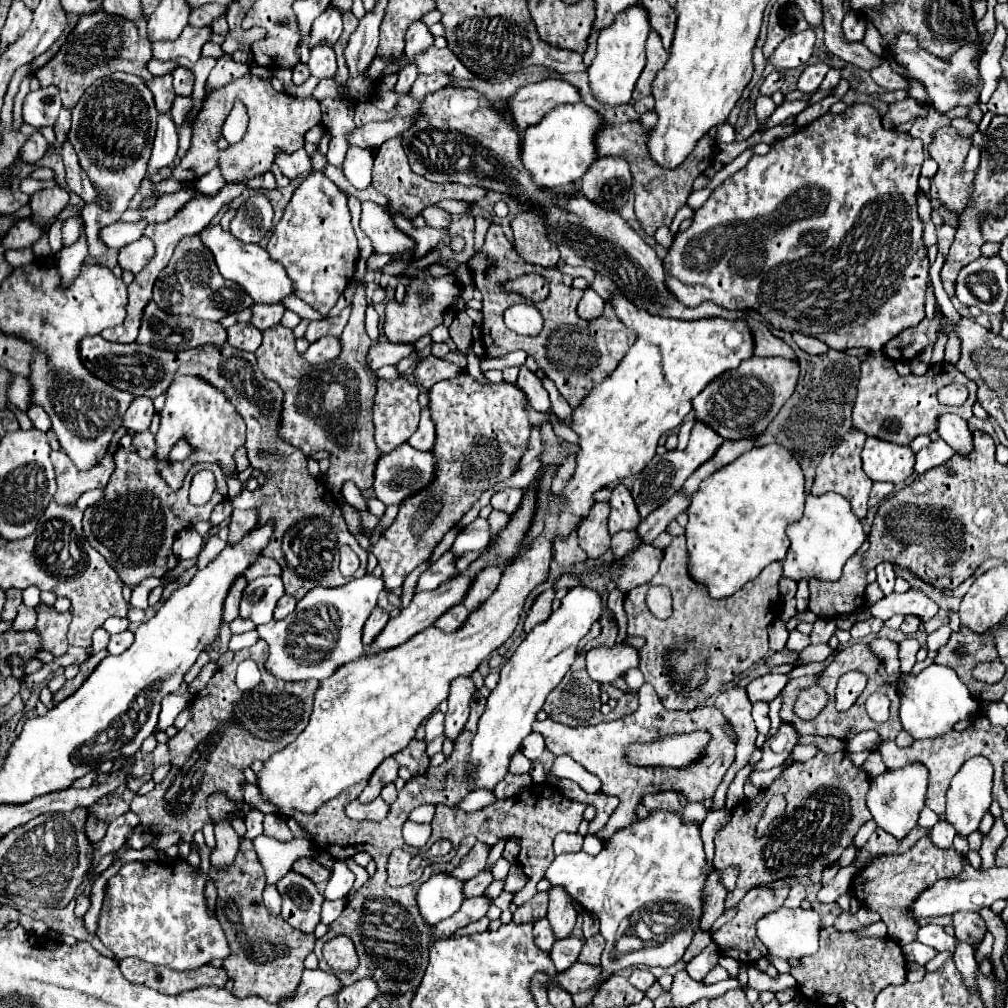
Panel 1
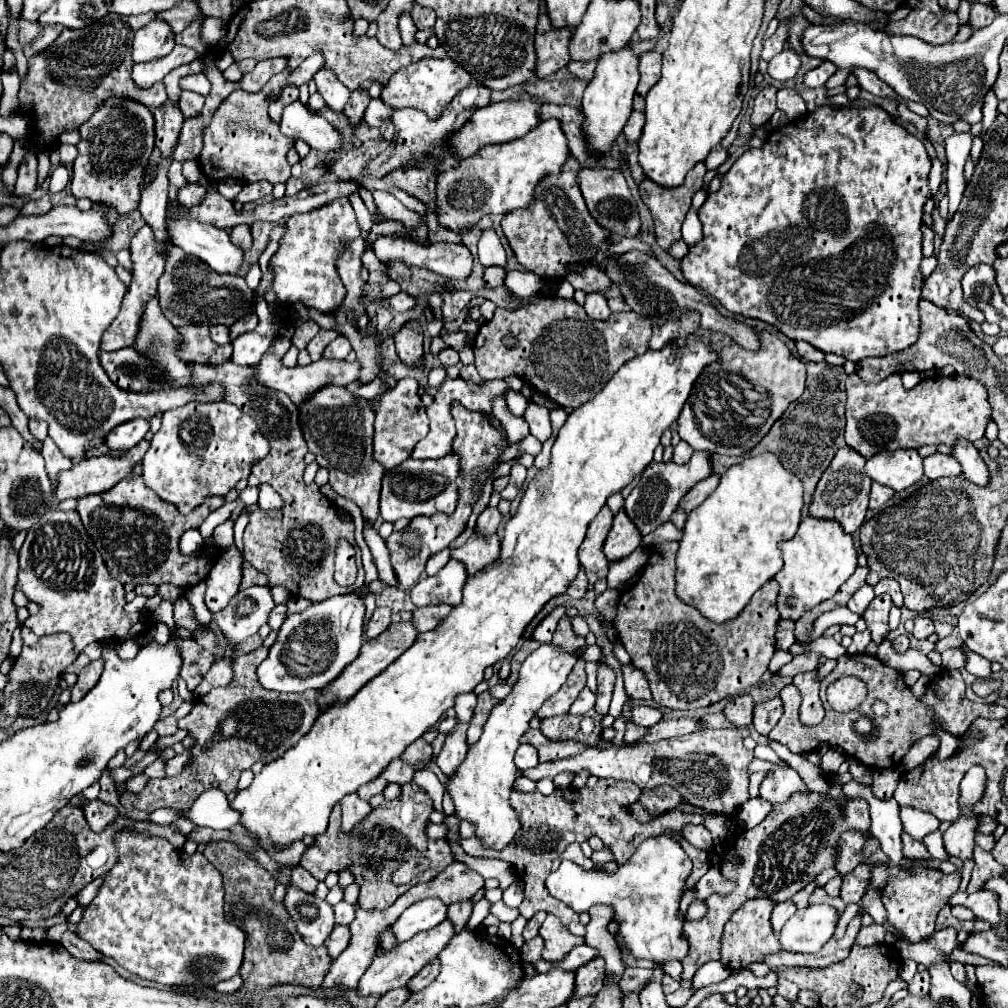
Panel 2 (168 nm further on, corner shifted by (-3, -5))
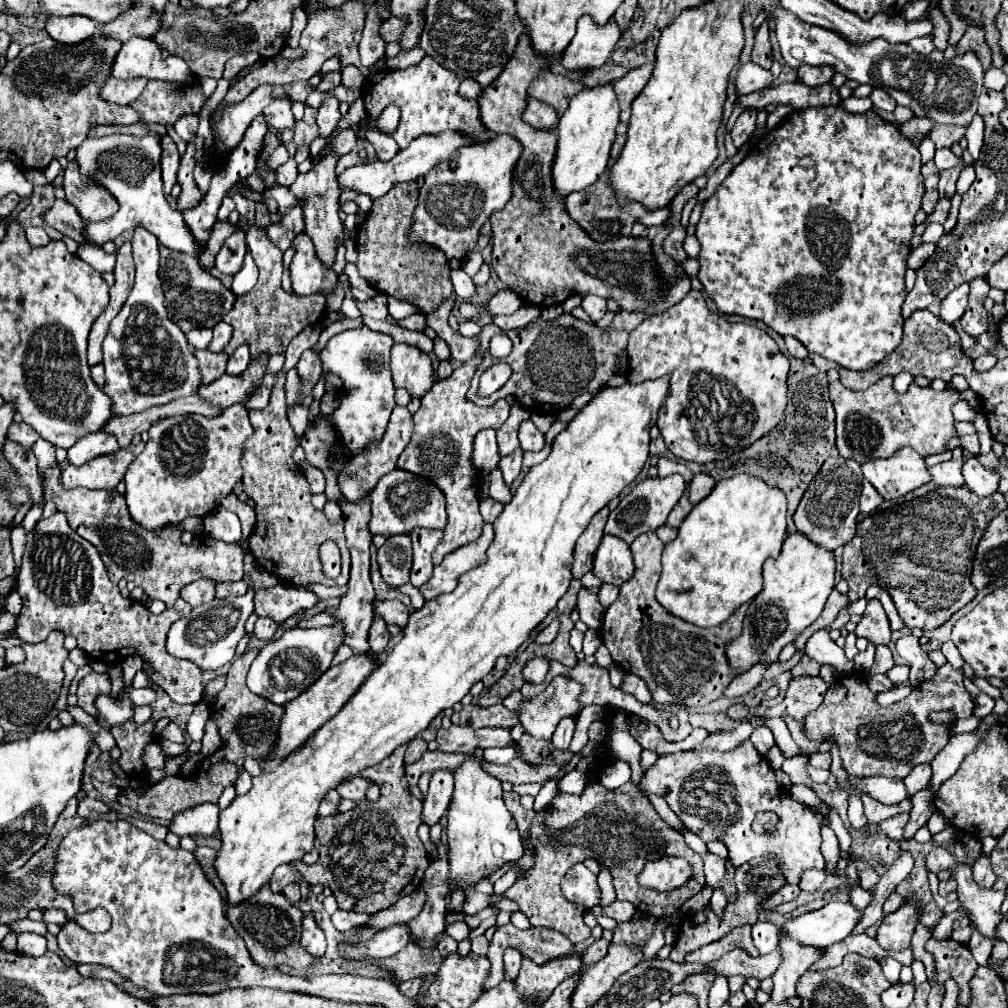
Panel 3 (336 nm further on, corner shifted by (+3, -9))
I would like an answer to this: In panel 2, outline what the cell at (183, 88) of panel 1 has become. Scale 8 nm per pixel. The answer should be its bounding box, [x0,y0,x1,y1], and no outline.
[180,92,204,118]

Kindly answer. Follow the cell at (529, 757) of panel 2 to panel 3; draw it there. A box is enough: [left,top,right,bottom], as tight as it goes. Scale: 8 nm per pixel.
[484,748,516,764]

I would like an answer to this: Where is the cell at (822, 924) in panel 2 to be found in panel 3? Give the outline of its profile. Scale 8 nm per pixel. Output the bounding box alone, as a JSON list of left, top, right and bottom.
[782,902,860,948]

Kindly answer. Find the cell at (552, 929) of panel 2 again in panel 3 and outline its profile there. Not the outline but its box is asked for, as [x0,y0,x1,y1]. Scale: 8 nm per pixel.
[516,952,582,998]

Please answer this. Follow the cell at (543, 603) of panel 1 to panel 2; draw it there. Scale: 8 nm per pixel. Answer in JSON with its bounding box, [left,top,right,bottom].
[532,606,566,644]

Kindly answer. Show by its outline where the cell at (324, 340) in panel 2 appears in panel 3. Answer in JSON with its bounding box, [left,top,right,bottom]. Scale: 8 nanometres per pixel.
[296,350,322,394]

